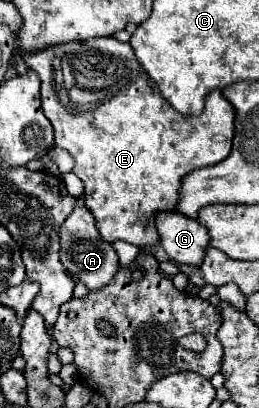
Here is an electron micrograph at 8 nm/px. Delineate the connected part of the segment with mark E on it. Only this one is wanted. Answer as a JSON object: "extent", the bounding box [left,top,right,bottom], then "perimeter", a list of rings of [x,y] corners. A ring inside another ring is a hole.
{"extent":[22,37,236,249],"perimeter":[[[94,37],[84,43],[62,43],[36,53],[22,53],[22,57],[28,67],[34,69],[42,79],[42,109],[54,127],[54,145],[66,149],[74,157],[72,171],[84,183],[86,207],[94,215],[96,227],[104,241],[112,243],[120,239],[140,249],[156,243],[158,239],[152,229],[148,229],[146,235],[146,219],[150,227],[158,211],[174,211],[182,177],[194,169],[220,163],[228,157],[232,149],[236,113],[228,99],[222,95],[222,91],[216,89],[208,93],[204,109],[196,117],[176,113],[176,109],[172,109],[172,105],[160,95],[160,89],[150,81],[148,73],[136,61],[130,43],[120,43],[114,37]],[[62,65],[70,65],[74,75],[80,73],[82,77],[86,77],[86,89],[104,91],[106,101],[102,101],[100,107],[92,109],[90,113],[74,113],[74,101],[58,101],[58,93],[54,93],[54,73],[58,73]]]}

